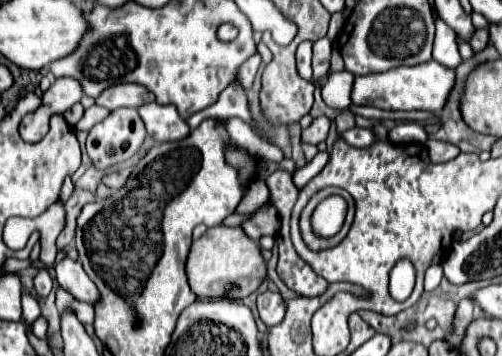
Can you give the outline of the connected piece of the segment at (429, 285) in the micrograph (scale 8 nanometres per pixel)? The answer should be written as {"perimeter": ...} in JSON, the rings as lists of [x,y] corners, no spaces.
{"perimeter":[[[433,264],[427,268],[424,277],[424,291],[431,292],[439,286],[441,280],[443,279],[443,268],[441,264]]]}

